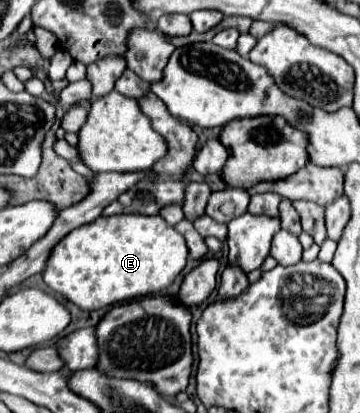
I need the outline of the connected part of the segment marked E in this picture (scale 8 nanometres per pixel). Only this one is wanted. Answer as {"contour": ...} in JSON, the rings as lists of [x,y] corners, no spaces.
{"contour":[[[103,215],[93,223],[73,229],[51,249],[43,281],[77,307],[93,311],[163,291],[183,271],[185,263],[187,245],[163,217]]]}

